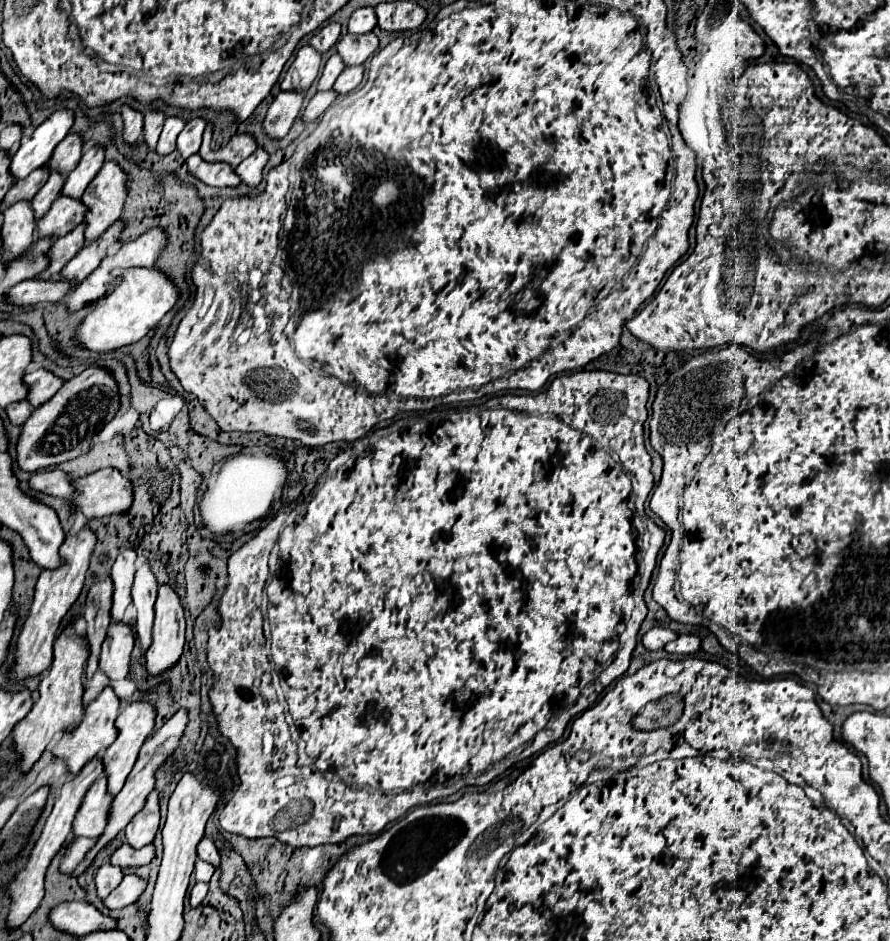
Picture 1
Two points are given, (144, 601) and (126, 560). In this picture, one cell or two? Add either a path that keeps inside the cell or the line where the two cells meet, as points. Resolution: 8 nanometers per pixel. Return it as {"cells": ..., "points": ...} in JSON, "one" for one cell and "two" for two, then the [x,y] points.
{"cells":"two","points":[[132,603],[131,589],[134,583],[138,563]]}

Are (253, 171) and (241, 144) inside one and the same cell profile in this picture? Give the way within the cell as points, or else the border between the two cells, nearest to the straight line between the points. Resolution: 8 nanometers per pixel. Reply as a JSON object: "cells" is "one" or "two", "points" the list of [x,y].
{"cells":"two","points":[[235,170],[247,157],[250,157],[259,147]]}

